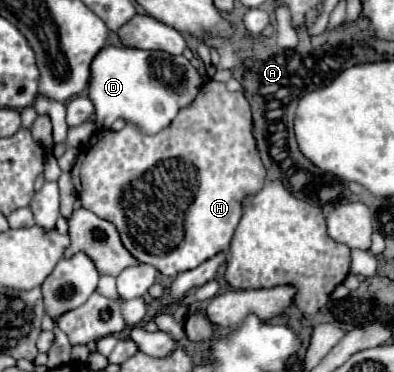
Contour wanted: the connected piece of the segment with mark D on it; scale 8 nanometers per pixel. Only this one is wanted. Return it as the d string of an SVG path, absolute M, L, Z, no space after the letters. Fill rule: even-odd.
M104 46L92 62L88 98L96 108L96 128L108 130L118 118L134 124L142 134L158 134L168 128L182 108L188 108L200 94L204 80L188 58L122 46Z

